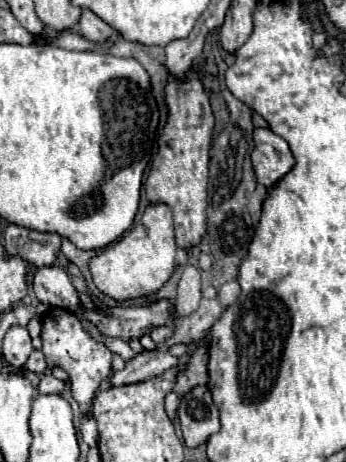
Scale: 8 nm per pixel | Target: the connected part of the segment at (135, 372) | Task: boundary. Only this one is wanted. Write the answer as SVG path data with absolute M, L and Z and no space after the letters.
M153 350L153 352L143 352L137 354L133 360L125 364L125 370L113 372L111 376L111 386L125 386L125 384L137 384L143 380L149 380L153 376L163 374L165 370L173 368L179 364L179 358L171 356L165 350Z

